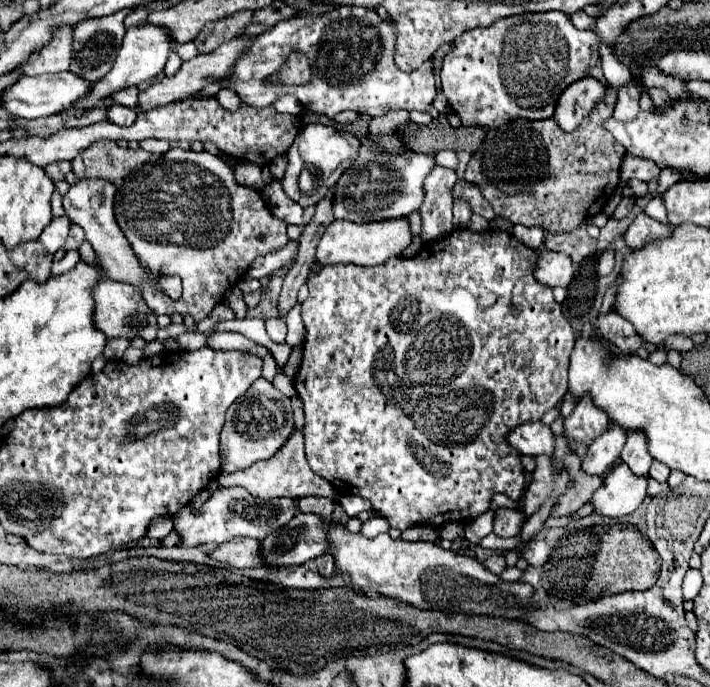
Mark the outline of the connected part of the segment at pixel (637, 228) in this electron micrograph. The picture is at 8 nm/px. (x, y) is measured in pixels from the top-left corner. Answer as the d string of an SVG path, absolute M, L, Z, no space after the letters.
M639 213L635 217L635 221L629 225L627 233L625 233L625 241L631 249L641 249L643 245L655 241L655 239L665 239L673 233L673 225L669 223L659 223L655 219L651 219L645 213Z

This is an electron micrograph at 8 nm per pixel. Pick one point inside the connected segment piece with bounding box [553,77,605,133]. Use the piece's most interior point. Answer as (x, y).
(575, 103)

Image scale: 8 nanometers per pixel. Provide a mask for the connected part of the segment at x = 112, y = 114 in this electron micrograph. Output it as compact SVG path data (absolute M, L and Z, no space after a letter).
M115 105L109 113L107 113L109 121L113 121L115 125L131 125L137 117L137 113L129 107L123 107L123 105Z

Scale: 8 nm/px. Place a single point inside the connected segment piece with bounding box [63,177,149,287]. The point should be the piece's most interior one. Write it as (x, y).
(89, 203)

